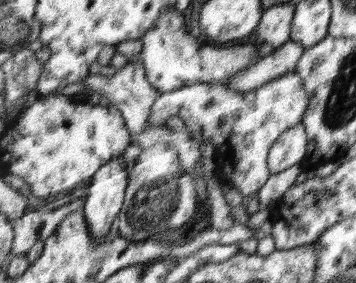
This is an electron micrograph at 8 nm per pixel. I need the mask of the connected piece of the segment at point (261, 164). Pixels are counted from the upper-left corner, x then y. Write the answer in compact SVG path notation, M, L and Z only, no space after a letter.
M295 72L273 79L244 95L228 88L226 81L198 82L161 92L151 107L149 126L164 124L168 117L178 115L195 140L209 140L216 145L216 153L227 155L228 161L222 165L220 174L231 181L243 196L248 196L260 190L271 176L267 162L274 143L286 130L301 123L308 107L309 96L304 80Z

